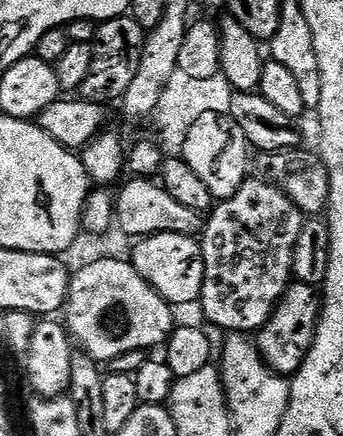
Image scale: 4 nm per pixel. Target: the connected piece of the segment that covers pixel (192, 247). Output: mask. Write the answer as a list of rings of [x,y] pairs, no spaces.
[[[161,232],[136,240],[132,258],[134,269],[155,288],[170,305],[196,304],[201,297],[205,280],[205,262],[201,244],[194,236]]]

